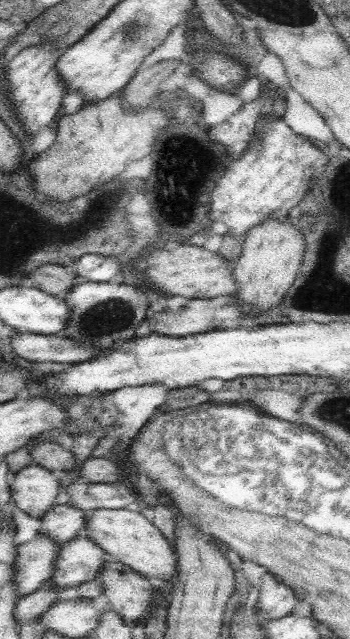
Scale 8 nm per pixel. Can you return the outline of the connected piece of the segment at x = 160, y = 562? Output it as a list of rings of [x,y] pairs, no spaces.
[[[94,509],[85,514],[85,533],[100,550],[106,559],[126,565],[130,570],[147,579],[160,579],[173,582],[176,577],[176,555],[168,539],[152,525],[150,519],[128,509]]]

